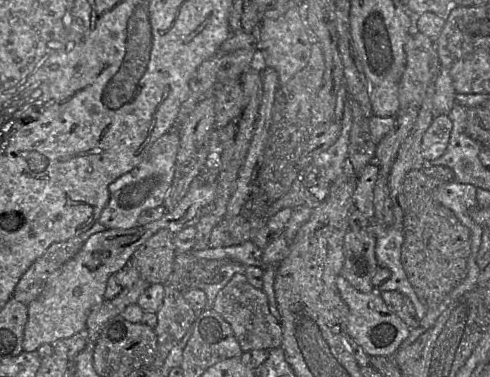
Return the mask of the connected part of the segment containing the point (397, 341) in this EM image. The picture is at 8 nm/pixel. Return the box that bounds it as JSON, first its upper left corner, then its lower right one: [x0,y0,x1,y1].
[337,275,411,356]

